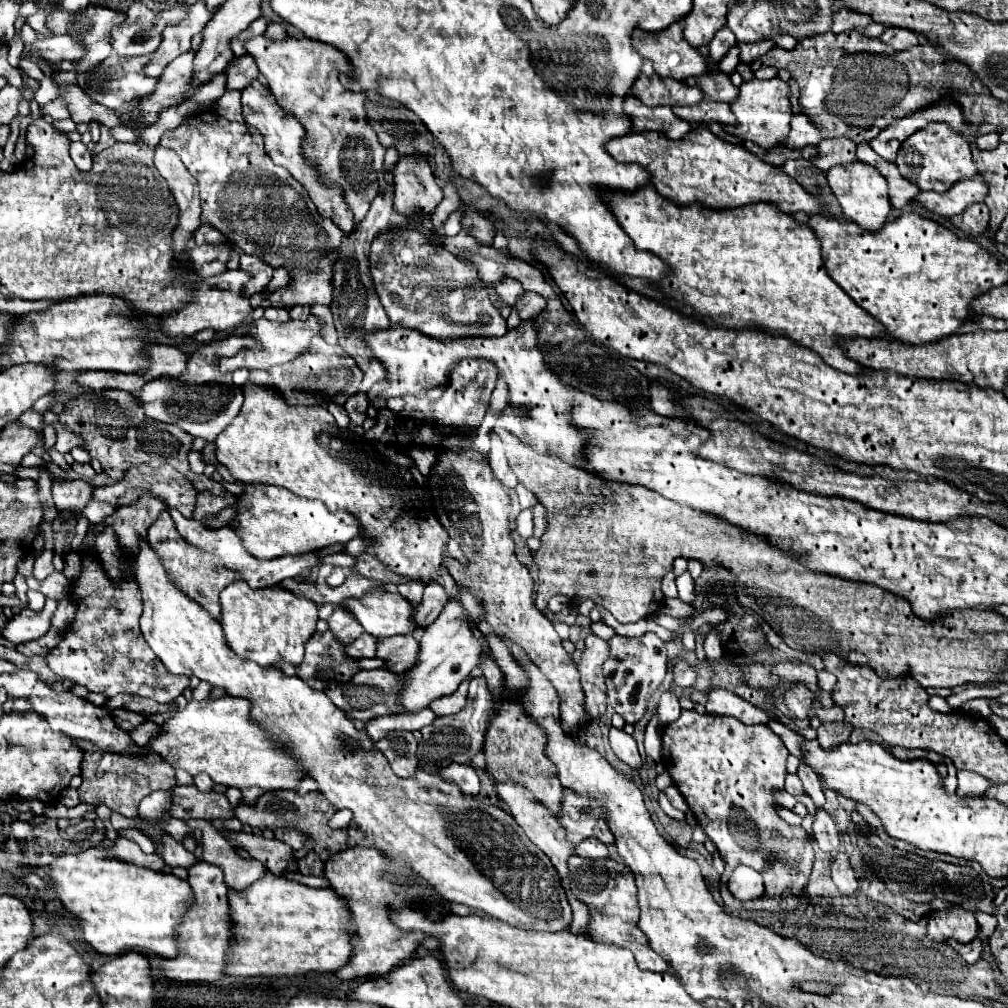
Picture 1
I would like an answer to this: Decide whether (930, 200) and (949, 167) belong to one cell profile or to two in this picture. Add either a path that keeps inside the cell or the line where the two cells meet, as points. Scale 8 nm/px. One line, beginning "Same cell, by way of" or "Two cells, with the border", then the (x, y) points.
Two cells, with the border (921, 192), (934, 191), (937, 193), (943, 193), (943, 191), (948, 191), (957, 181), (960, 181), (964, 178), (974, 177), (976, 174), (979, 173)

